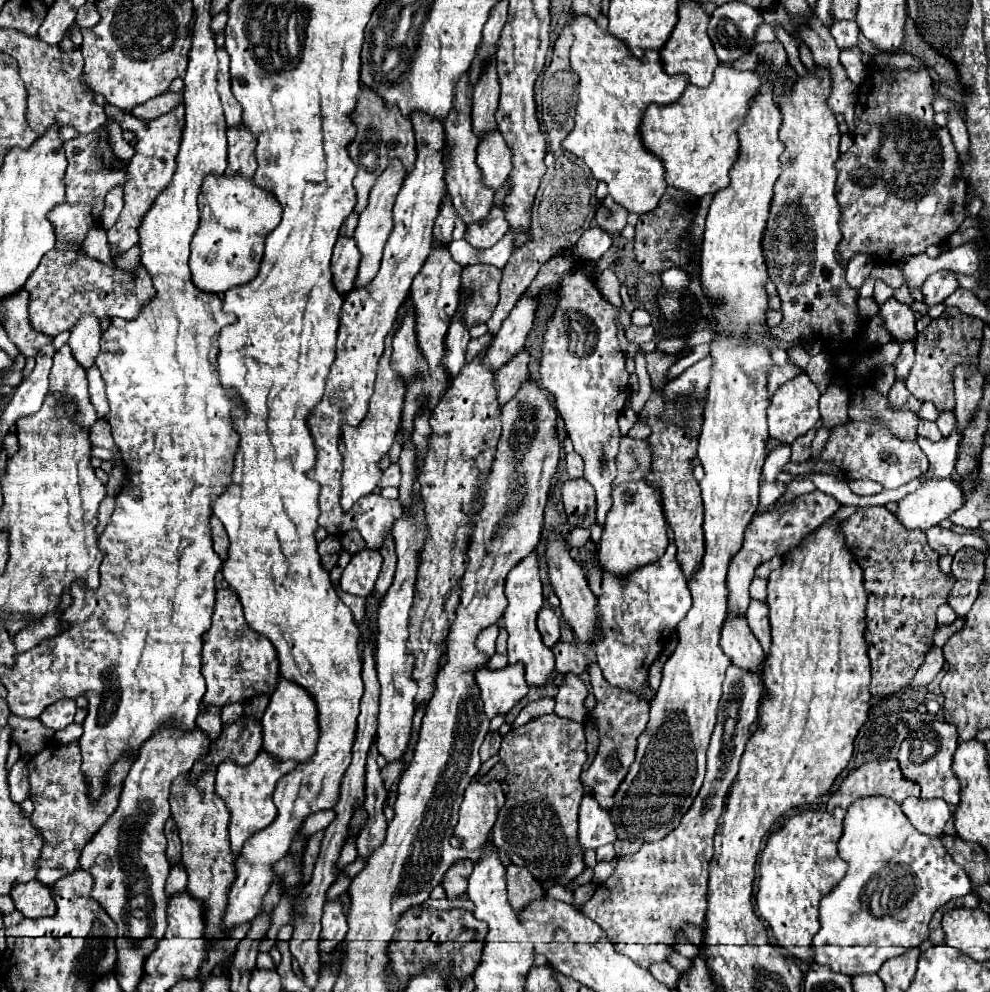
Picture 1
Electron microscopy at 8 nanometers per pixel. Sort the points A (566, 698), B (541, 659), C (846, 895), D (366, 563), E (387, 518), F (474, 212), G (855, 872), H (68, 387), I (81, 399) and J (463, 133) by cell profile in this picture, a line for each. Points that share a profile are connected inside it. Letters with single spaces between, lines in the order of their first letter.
A
B
C G
D
E
F J
H I

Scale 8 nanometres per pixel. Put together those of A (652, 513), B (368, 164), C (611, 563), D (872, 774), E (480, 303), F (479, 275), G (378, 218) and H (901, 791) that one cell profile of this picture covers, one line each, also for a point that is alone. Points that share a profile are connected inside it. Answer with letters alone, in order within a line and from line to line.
A C
B
D H
E F
G

